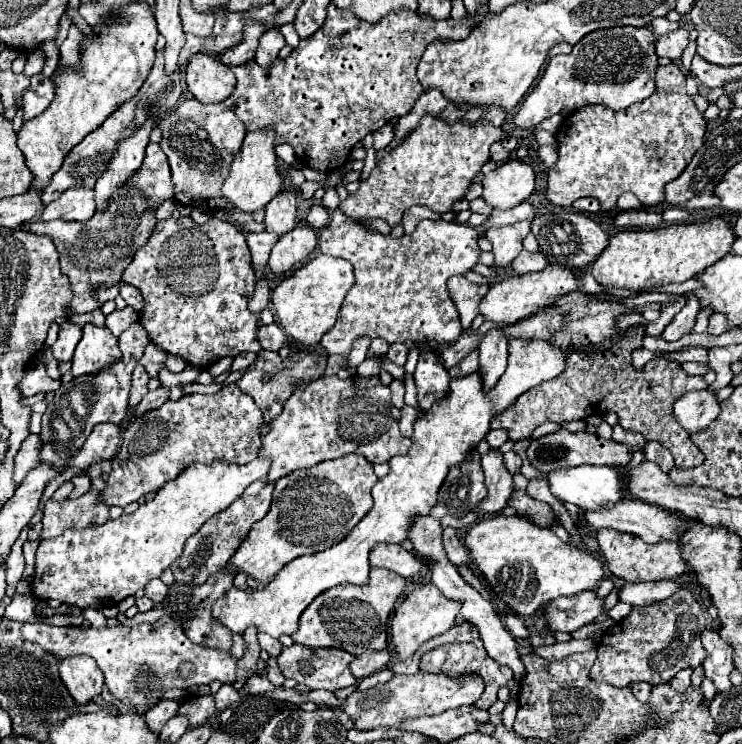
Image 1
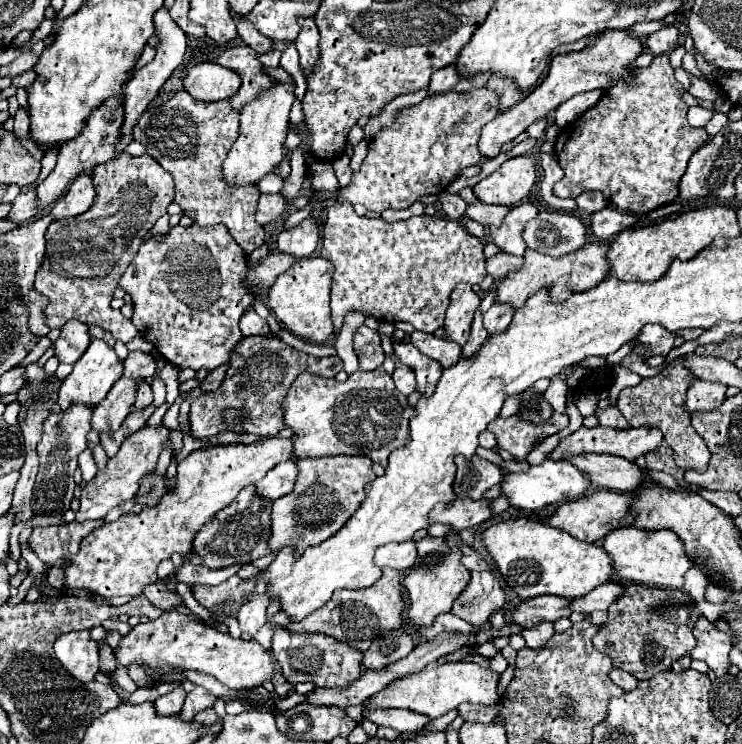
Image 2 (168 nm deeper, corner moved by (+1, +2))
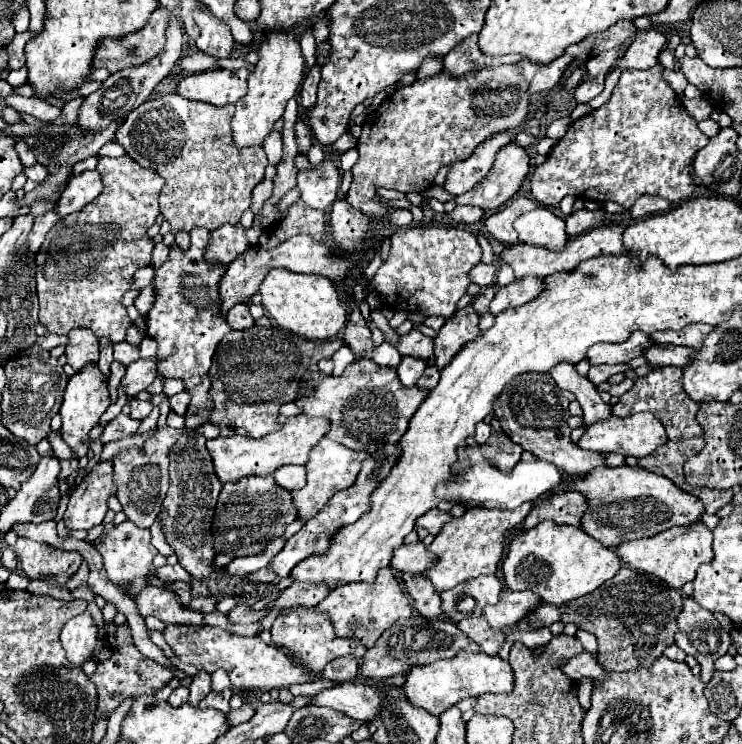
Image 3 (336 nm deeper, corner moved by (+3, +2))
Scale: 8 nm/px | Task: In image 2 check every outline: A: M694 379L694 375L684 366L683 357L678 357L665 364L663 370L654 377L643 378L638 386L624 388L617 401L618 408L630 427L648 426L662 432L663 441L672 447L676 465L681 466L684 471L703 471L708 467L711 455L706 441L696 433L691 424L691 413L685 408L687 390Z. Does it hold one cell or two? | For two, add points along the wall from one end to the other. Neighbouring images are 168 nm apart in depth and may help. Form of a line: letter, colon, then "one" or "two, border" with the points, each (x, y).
A: one

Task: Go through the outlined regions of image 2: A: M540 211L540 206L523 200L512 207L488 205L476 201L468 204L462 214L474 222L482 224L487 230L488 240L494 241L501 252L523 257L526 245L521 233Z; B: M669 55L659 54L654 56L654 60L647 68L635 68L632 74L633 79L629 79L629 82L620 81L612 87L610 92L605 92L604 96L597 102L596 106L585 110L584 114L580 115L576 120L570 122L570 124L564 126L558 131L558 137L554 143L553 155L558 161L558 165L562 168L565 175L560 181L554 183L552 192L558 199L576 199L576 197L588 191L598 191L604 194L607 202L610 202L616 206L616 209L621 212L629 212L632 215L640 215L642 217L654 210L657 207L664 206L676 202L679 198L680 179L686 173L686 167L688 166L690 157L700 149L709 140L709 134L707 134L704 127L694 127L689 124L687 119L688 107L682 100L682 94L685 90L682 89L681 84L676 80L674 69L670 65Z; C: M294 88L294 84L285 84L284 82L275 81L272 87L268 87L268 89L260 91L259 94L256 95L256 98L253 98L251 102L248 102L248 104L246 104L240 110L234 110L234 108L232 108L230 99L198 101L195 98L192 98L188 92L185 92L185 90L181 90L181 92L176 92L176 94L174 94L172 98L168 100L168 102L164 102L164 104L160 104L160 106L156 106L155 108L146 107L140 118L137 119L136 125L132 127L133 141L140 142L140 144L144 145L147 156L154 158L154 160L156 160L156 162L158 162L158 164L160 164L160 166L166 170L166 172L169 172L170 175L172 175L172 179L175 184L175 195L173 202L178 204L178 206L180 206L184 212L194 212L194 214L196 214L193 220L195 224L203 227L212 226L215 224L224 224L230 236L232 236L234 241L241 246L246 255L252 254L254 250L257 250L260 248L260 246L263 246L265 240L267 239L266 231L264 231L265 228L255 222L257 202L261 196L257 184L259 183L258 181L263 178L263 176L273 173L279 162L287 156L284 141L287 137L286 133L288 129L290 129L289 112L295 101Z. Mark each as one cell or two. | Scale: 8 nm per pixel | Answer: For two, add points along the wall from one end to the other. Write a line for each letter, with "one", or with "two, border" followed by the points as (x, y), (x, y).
A: two, border (510, 207), (497, 225), (492, 225), (486, 229)
B: one
C: two, border (239, 110), (238, 132), (221, 164), (223, 177), (232, 186), (256, 185)

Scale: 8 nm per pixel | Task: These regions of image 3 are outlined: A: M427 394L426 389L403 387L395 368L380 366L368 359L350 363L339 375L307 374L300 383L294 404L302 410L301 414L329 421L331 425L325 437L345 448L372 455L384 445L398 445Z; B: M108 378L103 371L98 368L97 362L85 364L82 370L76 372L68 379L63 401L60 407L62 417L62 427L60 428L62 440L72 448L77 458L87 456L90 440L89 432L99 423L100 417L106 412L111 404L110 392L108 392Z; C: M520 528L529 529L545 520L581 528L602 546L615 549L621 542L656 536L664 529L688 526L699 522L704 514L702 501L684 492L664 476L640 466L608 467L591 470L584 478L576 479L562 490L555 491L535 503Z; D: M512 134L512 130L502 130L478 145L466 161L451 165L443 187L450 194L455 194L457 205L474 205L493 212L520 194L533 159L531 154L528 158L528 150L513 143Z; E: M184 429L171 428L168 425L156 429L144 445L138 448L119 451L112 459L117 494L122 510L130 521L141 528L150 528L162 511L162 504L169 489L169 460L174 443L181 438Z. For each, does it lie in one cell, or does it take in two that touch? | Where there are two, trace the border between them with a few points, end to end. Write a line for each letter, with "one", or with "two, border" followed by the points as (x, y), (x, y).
A: one
B: one
C: two, border (563, 489), (580, 491), (586, 498), (587, 508), (580, 520), (581, 527)
D: two, border (512, 142), (507, 143), (496, 154), (490, 169), (481, 180), (456, 196)
E: one

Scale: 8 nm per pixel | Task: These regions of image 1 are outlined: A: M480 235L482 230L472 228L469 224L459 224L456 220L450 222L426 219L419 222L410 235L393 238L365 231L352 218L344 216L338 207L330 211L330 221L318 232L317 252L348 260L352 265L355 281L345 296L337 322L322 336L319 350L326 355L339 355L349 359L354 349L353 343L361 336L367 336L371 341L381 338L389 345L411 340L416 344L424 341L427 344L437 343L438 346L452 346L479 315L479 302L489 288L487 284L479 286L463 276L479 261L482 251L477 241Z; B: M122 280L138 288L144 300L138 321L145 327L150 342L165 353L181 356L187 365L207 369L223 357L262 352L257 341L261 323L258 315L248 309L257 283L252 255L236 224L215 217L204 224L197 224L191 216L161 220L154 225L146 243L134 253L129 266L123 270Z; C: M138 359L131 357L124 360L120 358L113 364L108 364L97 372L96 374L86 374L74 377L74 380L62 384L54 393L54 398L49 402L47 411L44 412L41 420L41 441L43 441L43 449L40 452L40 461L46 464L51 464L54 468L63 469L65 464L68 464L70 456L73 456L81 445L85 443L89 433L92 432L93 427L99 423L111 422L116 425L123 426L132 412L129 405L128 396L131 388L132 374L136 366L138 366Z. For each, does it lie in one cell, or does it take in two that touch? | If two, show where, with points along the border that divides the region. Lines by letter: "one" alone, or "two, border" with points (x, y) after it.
A: two, border (462, 275), (451, 275), (445, 285), (460, 325), (464, 329)
B: one
C: one

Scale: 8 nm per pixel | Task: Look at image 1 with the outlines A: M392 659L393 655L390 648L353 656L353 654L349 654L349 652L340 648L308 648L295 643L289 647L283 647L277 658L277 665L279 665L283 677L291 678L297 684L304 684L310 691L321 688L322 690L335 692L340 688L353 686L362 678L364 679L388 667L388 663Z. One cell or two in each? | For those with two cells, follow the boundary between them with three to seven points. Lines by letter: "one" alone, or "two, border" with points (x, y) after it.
A: two, border (355, 656), (348, 664), (348, 667), (358, 680)

